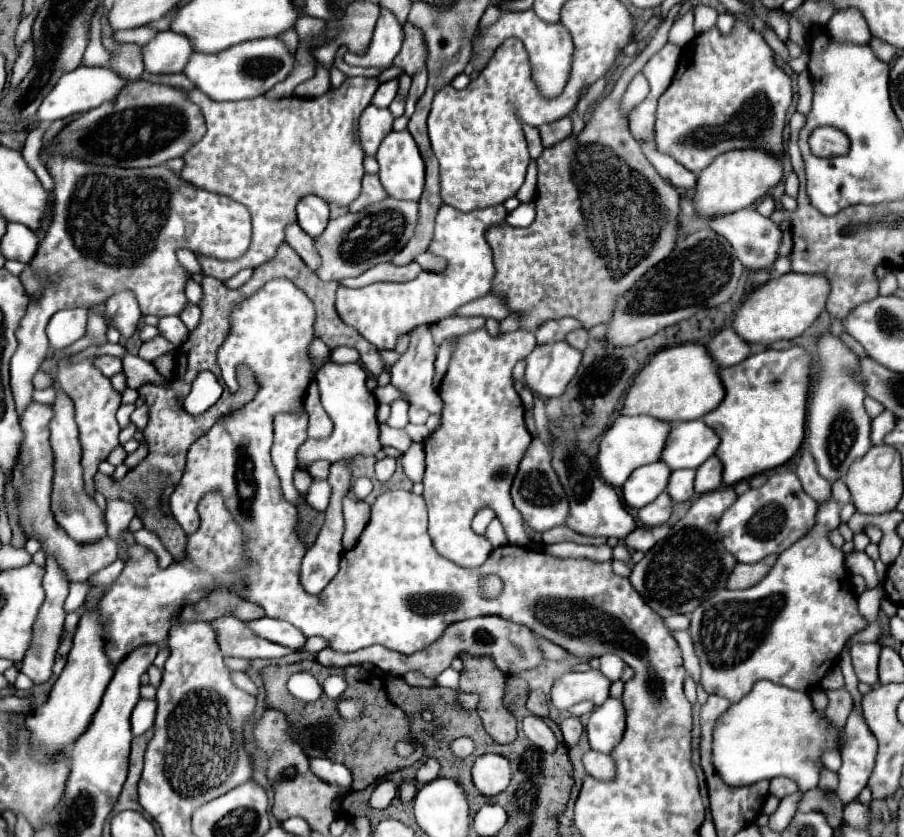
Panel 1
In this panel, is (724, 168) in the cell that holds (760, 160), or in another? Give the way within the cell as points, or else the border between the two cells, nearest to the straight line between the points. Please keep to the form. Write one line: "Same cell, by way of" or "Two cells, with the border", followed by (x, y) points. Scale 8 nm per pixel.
Same cell, by way of (748, 162), (732, 170)

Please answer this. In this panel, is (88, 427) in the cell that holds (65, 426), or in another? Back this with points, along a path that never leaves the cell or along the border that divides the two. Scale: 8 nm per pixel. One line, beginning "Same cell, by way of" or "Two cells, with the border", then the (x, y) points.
Two cells, with the border (56, 383), (59, 384), (59, 387), (74, 403), (74, 418), (82, 447), (84, 486), (87, 493), (93, 496)

